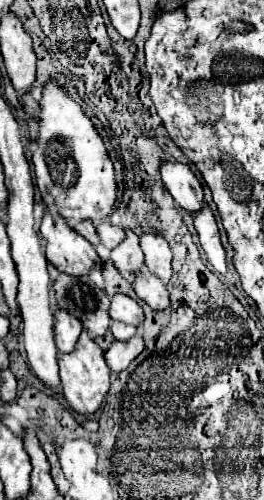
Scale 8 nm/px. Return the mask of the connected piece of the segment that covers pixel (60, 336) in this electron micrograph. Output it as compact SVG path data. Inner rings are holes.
M57 308L53 312L53 318L55 318L55 324L53 324L55 344L59 352L71 352L71 348L75 348L75 340L79 338L79 332L83 330L81 322L63 308Z

